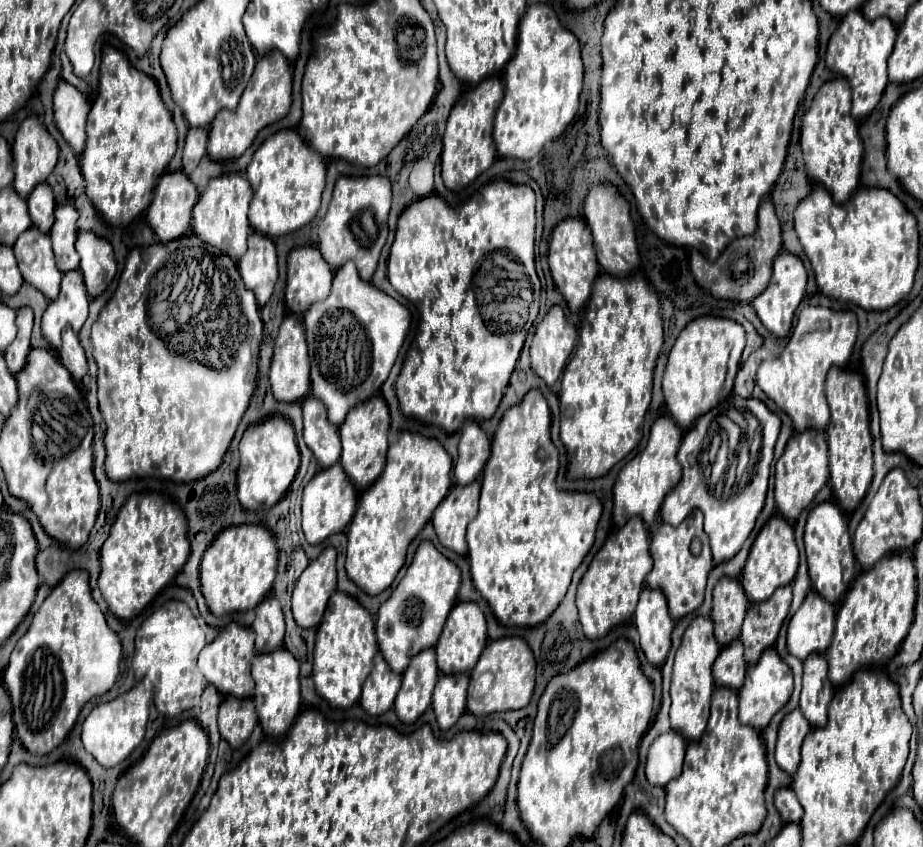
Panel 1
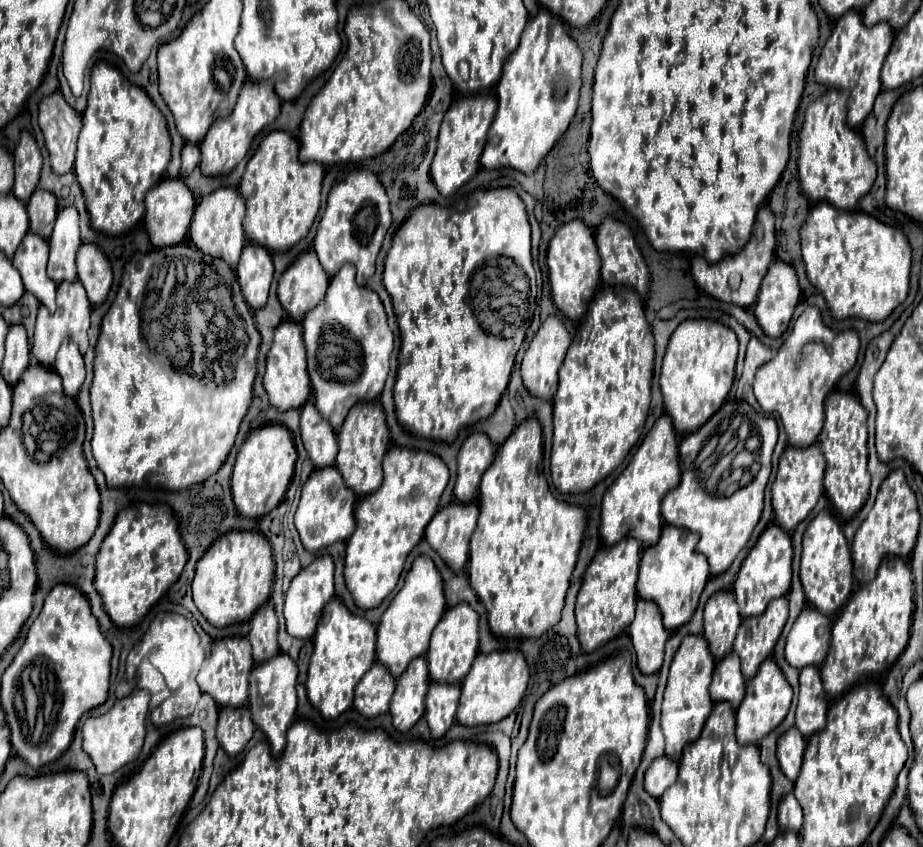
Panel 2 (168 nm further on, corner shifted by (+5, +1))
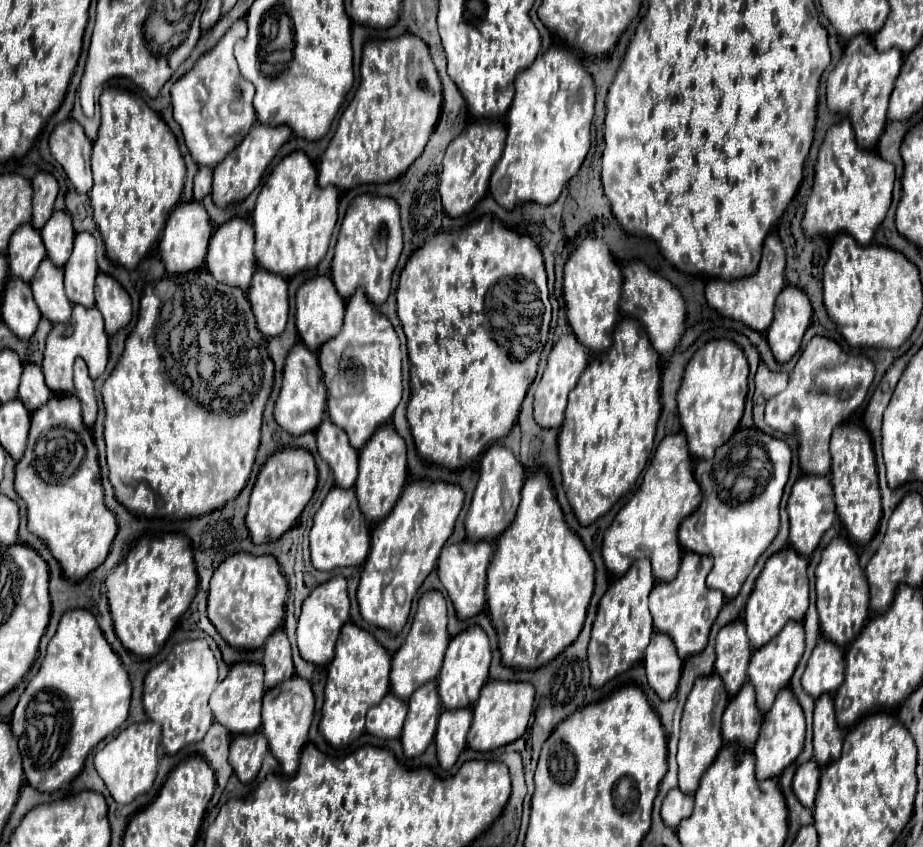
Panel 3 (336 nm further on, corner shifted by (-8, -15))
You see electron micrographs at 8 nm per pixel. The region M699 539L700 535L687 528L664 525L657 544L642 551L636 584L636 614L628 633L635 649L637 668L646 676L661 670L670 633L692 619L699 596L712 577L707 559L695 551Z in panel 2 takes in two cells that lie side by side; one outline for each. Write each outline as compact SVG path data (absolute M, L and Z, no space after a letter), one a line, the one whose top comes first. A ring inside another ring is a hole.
M664 525L657 544L648 546L647 549L642 551L636 584L638 599L643 601L651 600L654 604L657 604L662 615L662 623L665 631L669 633L677 631L679 627L684 627L692 619L699 604L699 596L701 596L706 583L712 577L707 559L701 553L695 551L699 539L700 535L690 532L687 528Z
M638 599L635 618L628 633L635 649L633 656L637 658L637 668L646 676L658 673L664 663L670 633L665 631L657 604Z

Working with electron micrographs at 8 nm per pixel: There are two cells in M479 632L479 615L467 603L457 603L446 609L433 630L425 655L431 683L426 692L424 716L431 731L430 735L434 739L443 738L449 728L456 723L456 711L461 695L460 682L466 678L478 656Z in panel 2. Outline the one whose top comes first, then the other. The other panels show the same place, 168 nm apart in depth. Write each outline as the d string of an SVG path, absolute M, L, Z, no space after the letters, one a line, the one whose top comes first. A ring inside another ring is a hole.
M457 603L452 608L446 609L433 630L425 655L432 683L460 684L466 678L473 661L478 656L479 632L479 615L469 604Z
M430 683L424 716L432 738L443 738L456 723L460 695L460 684Z

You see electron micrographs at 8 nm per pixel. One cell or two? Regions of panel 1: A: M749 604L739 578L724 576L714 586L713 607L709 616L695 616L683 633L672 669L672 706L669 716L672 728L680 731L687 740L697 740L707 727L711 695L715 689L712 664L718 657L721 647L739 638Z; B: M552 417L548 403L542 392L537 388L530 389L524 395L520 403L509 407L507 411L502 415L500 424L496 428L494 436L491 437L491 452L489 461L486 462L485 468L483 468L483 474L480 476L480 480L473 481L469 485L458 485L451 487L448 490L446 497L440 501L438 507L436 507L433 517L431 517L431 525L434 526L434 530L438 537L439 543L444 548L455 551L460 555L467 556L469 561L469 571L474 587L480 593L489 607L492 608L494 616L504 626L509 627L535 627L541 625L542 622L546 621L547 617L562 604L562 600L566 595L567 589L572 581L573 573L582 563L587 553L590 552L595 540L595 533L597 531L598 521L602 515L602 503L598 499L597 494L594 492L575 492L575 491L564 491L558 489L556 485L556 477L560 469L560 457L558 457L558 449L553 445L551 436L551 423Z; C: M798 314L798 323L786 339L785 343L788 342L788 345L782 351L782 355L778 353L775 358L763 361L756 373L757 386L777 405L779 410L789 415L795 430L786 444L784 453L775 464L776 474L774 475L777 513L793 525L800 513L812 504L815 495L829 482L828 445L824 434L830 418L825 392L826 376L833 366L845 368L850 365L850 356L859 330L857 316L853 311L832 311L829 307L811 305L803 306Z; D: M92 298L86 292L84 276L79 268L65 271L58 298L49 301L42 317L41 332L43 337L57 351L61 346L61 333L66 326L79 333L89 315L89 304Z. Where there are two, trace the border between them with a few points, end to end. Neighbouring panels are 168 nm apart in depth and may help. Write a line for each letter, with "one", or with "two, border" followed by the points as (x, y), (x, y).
A: two, border (709, 615), (713, 622), (713, 635), (721, 646)
B: two, border (480, 480), (477, 513), (466, 527), (467, 555)
C: two, border (823, 431), (805, 428), (795, 432)
D: one

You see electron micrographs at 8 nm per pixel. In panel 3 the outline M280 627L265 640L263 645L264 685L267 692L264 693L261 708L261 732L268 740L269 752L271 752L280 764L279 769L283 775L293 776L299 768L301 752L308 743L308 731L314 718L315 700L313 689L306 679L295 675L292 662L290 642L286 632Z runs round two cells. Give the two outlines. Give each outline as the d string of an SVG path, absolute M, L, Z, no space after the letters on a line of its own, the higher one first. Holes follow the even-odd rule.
M280 627L265 640L263 645L264 685L266 689L273 688L283 680L288 680L295 675L295 668L292 662L290 642L286 632Z
M298 675L283 680L277 686L267 689L264 693L261 708L261 732L268 740L271 752L280 764L279 769L283 775L293 776L299 768L301 752L308 743L308 731L314 718L313 689L306 679Z

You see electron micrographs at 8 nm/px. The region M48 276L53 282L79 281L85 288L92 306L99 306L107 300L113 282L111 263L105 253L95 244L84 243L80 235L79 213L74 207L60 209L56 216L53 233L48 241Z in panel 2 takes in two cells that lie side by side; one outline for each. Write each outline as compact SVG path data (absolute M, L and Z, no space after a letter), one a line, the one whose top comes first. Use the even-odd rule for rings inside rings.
M74 207L60 209L48 241L48 276L53 282L78 281L76 254L81 244L79 213Z
M81 244L76 254L78 281L85 288L92 306L107 300L113 282L111 263L95 244Z

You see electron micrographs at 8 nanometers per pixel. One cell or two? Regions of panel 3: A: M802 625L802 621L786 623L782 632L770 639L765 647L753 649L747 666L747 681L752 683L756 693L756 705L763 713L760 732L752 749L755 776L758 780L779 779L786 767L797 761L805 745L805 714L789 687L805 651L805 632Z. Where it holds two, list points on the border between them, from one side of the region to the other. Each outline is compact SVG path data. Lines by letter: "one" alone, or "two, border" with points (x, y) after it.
A: two, border (788, 686), (784, 686), (775, 695), (769, 709), (763, 713)

